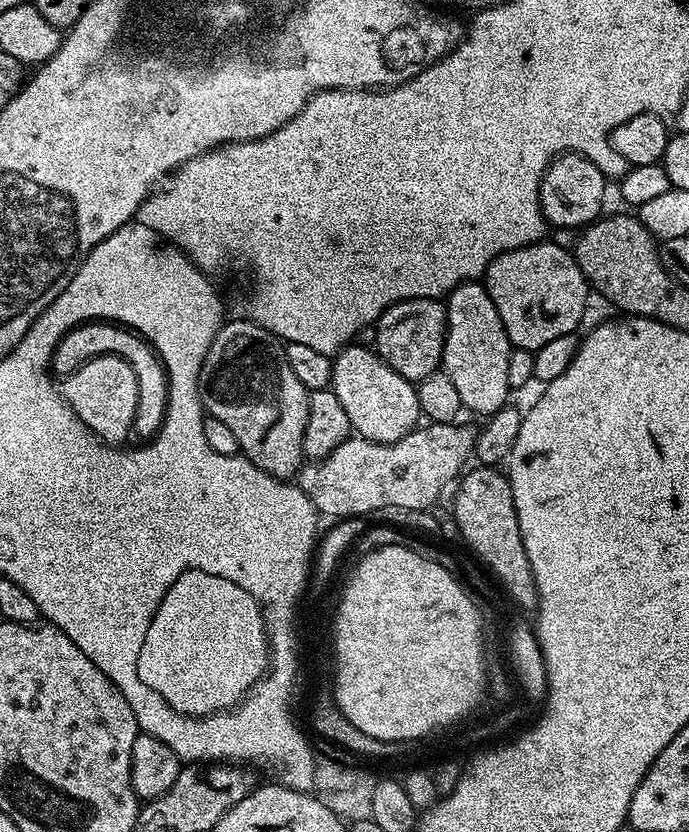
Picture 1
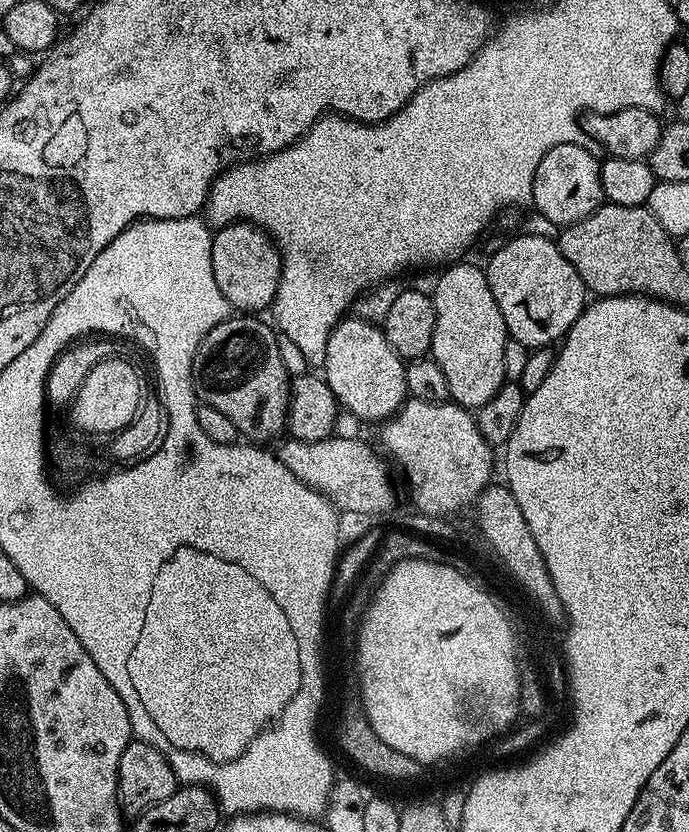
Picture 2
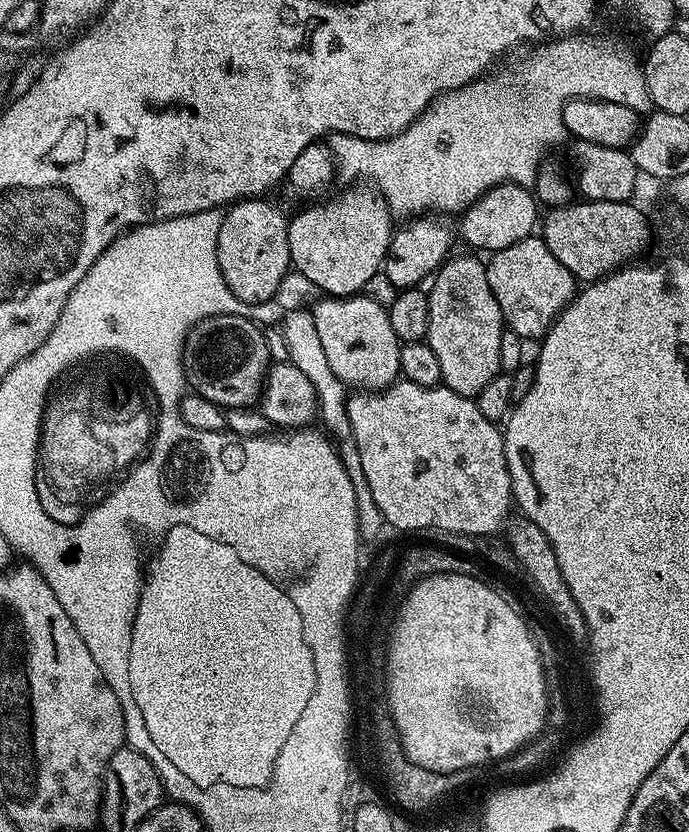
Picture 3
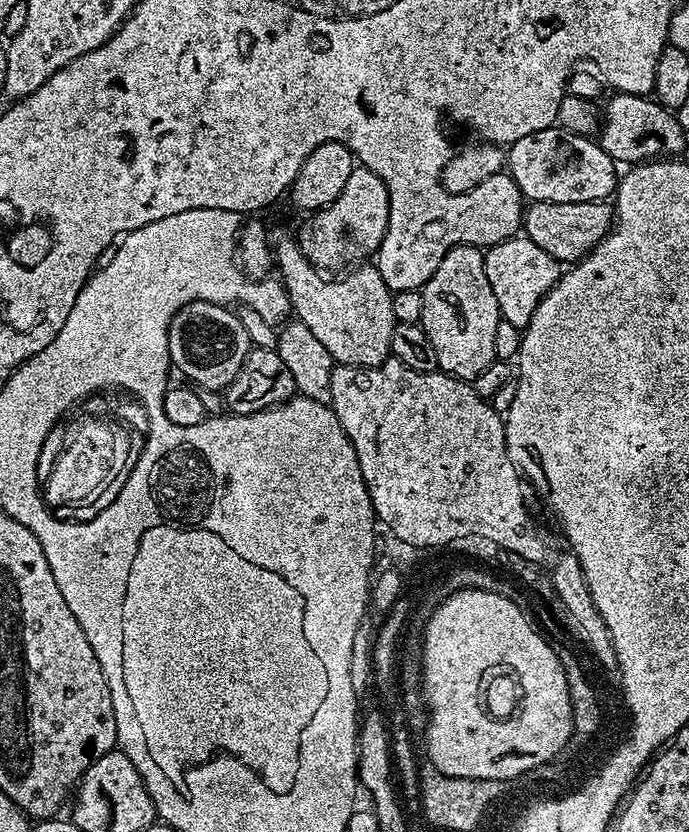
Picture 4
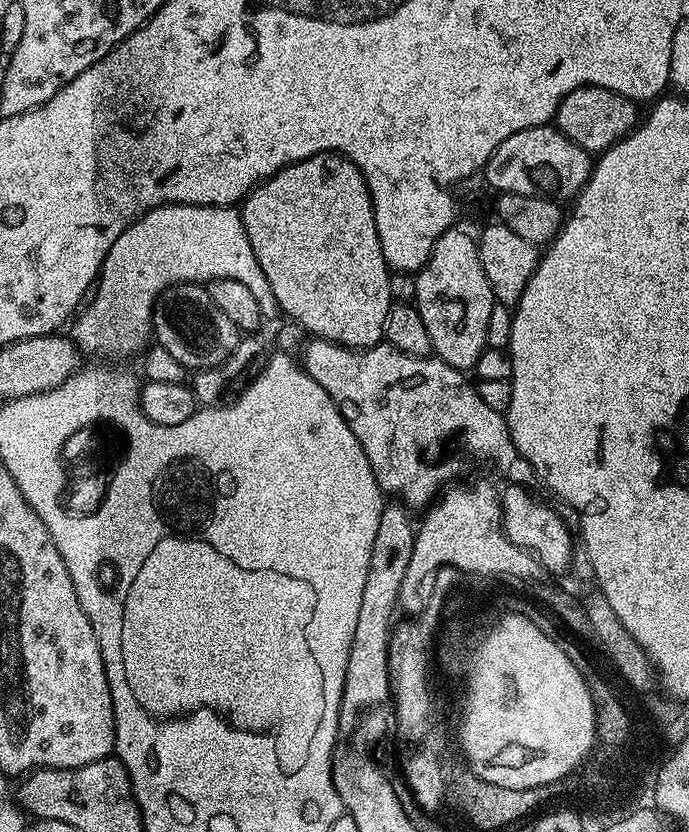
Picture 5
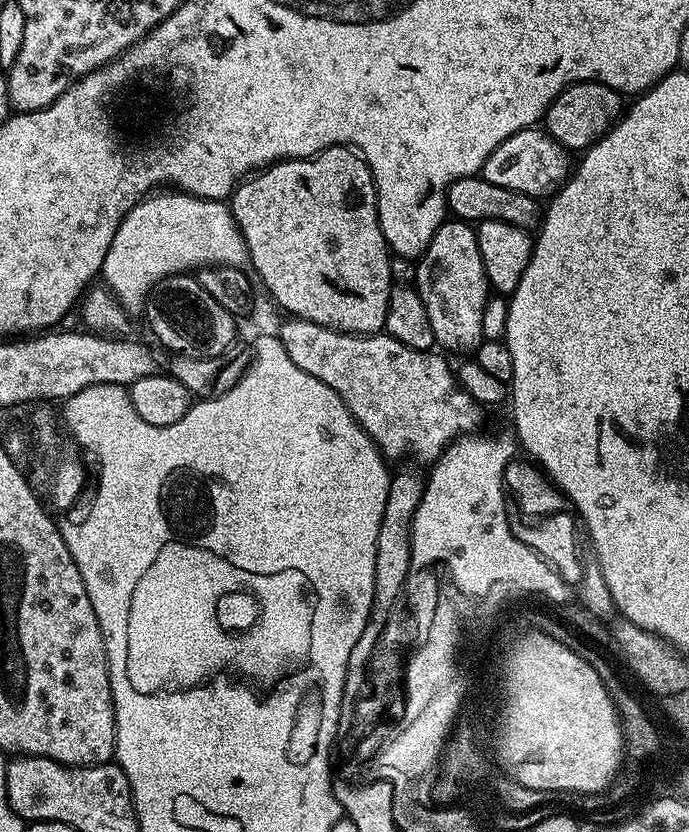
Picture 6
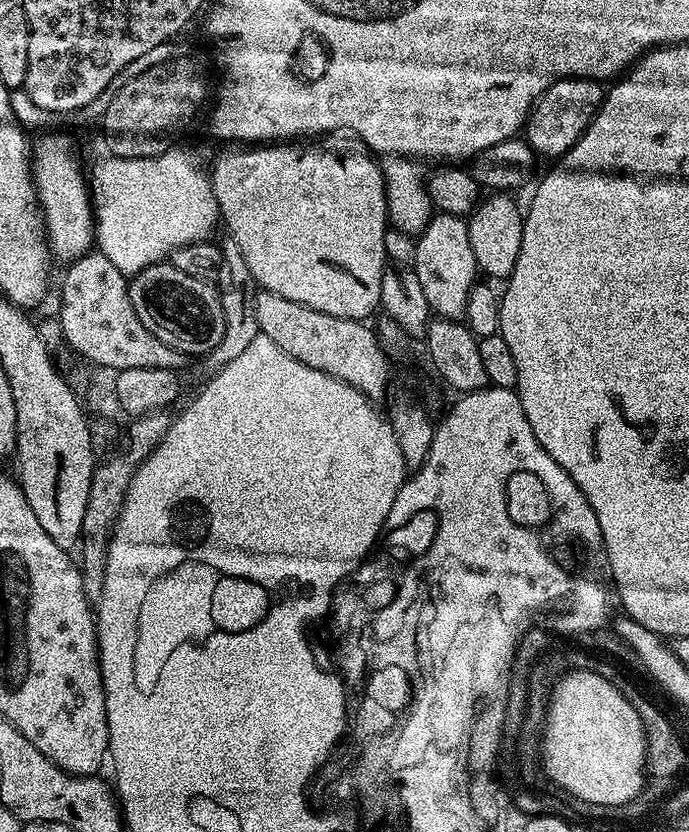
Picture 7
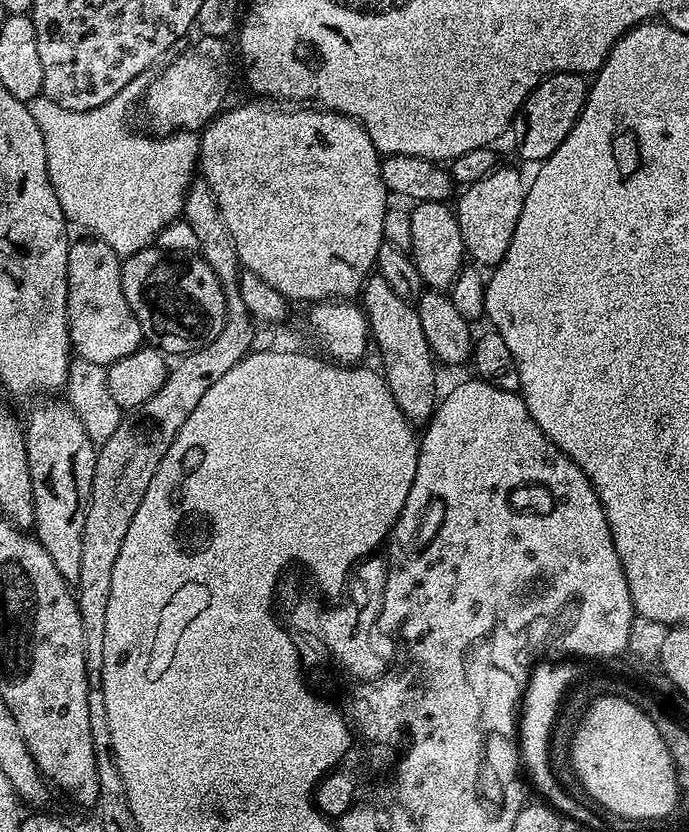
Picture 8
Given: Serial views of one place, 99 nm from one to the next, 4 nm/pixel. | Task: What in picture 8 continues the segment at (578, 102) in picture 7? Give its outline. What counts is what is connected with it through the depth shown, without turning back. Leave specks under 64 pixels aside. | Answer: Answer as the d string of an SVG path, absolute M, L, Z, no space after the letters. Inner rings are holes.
M553 72L522 102L510 125L510 136L516 139L516 152L524 160L539 162L550 158L570 134L574 122L588 102L589 81L578 72Z

